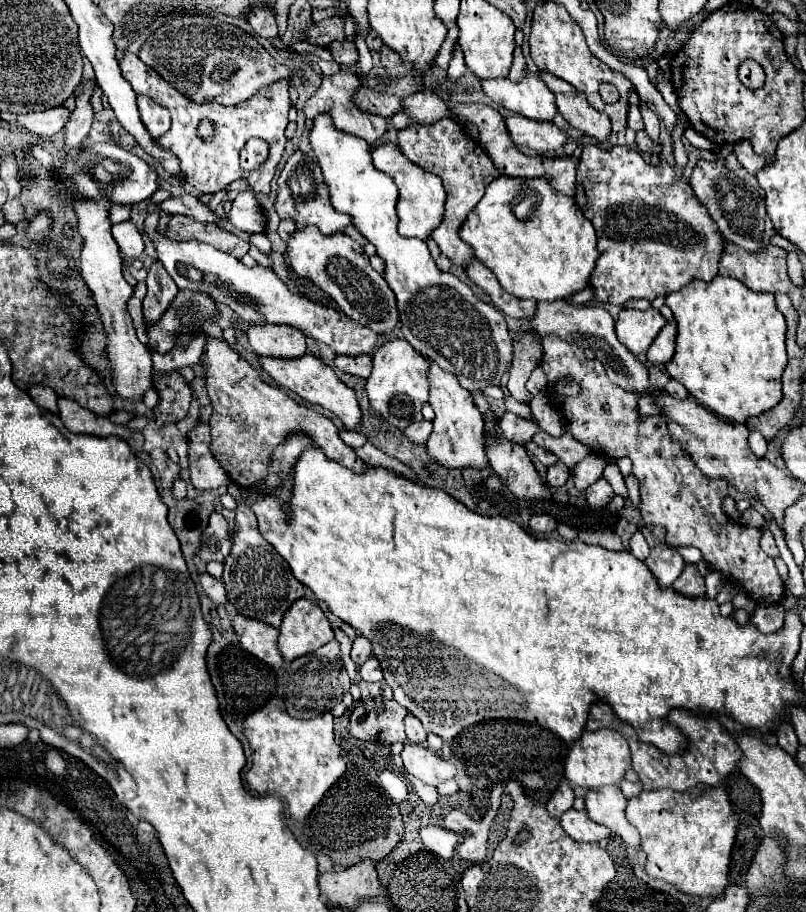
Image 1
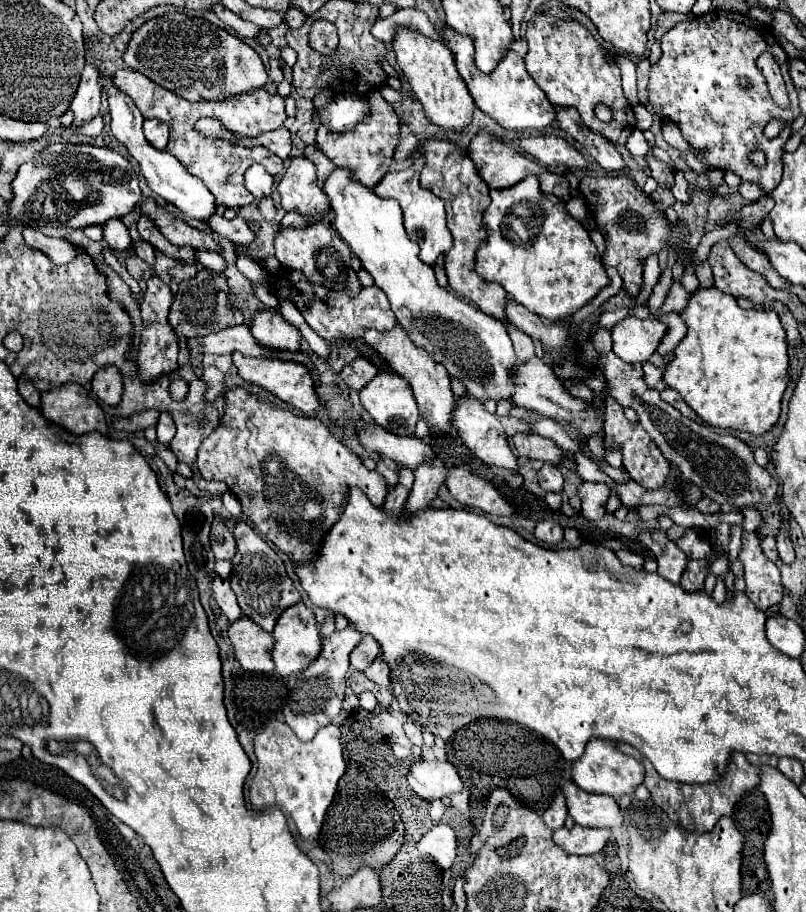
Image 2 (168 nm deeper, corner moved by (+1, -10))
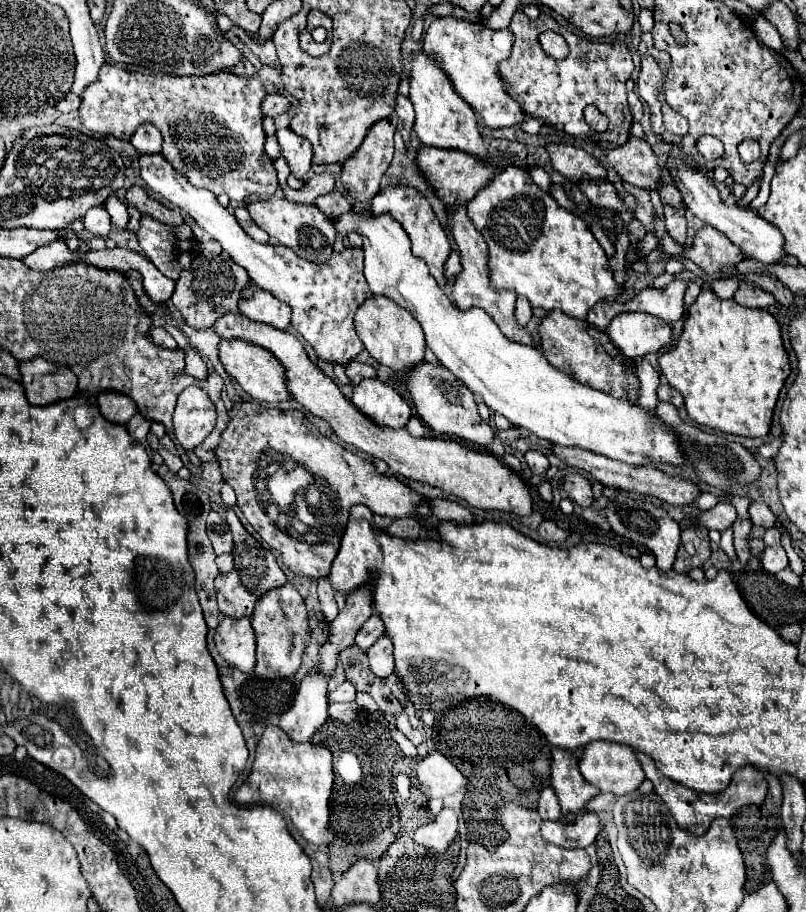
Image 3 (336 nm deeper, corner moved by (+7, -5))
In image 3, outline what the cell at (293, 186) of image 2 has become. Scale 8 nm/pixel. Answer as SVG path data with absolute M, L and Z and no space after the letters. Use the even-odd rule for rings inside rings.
M280 129L276 133L278 143L282 147L282 155L286 157L290 171L294 177L304 179L312 167L312 145L304 137L296 135L292 129Z

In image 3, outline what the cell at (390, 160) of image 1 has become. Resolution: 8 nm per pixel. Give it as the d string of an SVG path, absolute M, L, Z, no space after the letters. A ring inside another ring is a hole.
M388 187L372 199L372 215L382 215L382 213L388 213L392 219L396 219L402 225L402 229L408 233L412 241L412 253L422 257L428 263L436 283L444 287L448 283L448 279L444 277L444 263L452 249L450 249L448 235L440 225L440 221L436 219L430 203L418 191L414 191L414 187Z

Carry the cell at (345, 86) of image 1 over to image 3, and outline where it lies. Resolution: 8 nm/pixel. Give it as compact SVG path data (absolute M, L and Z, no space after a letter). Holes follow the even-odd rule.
M390 115L390 119L382 119L382 123L376 123L370 129L370 135L366 135L362 147L358 147L358 151L350 157L350 161L344 161L340 181L342 181L344 189L354 197L354 201L358 201L358 203L370 201L380 191L380 179L386 173L386 169L392 161L392 153L394 153L396 123L398 123L396 115Z

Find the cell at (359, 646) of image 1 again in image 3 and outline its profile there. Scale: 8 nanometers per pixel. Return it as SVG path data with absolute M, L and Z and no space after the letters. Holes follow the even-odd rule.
M374 611L372 617L360 627L360 631L358 631L358 635L356 635L358 647L362 647L362 651L368 651L368 649L376 643L376 639L378 639L380 635L384 635L384 631L386 631L386 627L384 627L378 611Z

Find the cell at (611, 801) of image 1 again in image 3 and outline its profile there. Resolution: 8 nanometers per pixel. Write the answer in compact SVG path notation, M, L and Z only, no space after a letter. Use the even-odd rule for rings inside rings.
M552 749L552 787L562 805L562 813L582 813L584 803L598 795L598 787L586 783L578 769L578 757L570 751Z

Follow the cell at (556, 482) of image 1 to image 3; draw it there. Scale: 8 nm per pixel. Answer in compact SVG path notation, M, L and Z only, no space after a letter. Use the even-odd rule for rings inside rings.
M534 449L526 451L526 463L532 469L532 473L536 473L536 475L544 475L548 465L550 465L548 457L542 451L534 451Z

